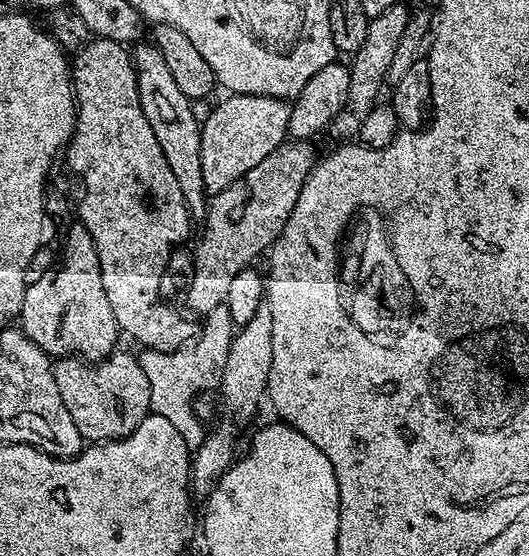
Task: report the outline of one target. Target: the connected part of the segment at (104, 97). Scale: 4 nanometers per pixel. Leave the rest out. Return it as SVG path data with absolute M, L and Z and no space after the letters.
M103 37L91 39L86 42L83 49L78 50L72 61L72 80L74 82L74 95L78 106L78 118L74 124L74 133L70 137L70 144L64 150L64 161L66 165L82 180L82 189L86 194L82 202L76 205L76 217L80 224L92 235L92 243L96 243L96 255L100 259L100 279L104 279L104 295L108 295L108 303L112 306L112 315L116 315L116 323L123 334L126 333L134 341L139 341L142 349L155 349L161 353L176 351L181 345L191 340L196 333L196 325L186 317L181 317L170 305L161 305L158 296L162 293L162 276L166 273L166 264L170 261L170 252L174 245L178 245L190 233L192 218L186 209L184 195L181 194L180 186L172 173L164 154L160 151L160 145L144 117L144 111L140 107L140 93L137 91L137 71L134 69L134 57L131 50L118 41L109 41Z

